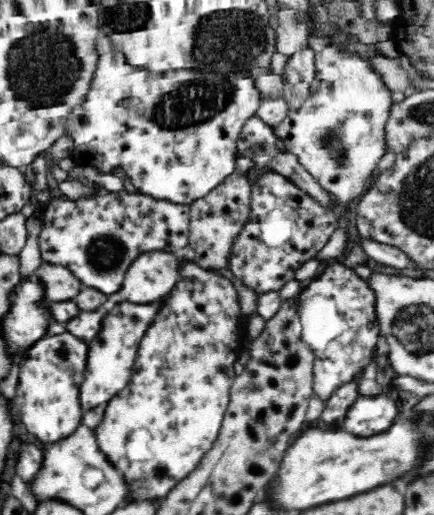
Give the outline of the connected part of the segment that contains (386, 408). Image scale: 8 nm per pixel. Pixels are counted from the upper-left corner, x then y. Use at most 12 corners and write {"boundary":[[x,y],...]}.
{"boundary":[[359,397],[343,417],[357,437],[387,433],[397,405],[385,397]]}

